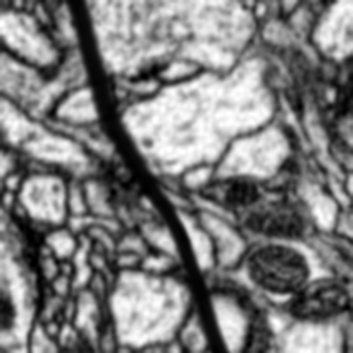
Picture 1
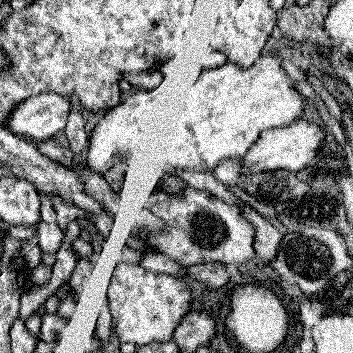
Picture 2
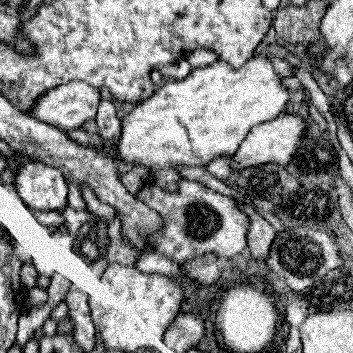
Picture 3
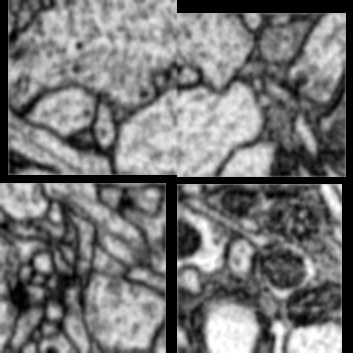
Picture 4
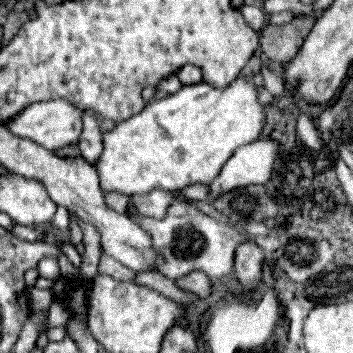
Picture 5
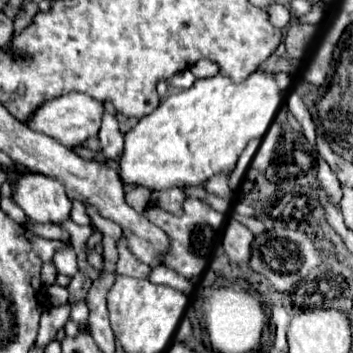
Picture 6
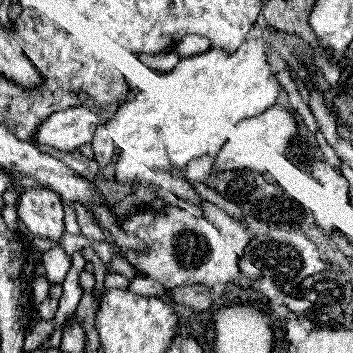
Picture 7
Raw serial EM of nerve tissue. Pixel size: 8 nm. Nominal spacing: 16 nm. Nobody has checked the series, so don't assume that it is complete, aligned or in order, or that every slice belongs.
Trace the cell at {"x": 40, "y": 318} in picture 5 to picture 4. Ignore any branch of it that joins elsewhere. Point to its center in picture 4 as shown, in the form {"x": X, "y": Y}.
{"x": 29, "y": 320}

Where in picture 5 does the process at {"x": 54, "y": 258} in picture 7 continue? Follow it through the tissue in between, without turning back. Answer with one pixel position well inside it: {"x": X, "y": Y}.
{"x": 48, "y": 267}

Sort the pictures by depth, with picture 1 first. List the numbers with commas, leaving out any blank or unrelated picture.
1, 7, 2, 3, 6, 4, 5

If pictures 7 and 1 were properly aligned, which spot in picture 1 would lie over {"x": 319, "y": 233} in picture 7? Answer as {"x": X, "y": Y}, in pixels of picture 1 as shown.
{"x": 321, "y": 239}

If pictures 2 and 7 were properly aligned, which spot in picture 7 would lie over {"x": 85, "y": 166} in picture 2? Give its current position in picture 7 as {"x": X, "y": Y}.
{"x": 109, "y": 178}

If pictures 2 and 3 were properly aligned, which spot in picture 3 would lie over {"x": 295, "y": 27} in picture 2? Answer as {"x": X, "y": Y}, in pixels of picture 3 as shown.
{"x": 291, "y": 27}

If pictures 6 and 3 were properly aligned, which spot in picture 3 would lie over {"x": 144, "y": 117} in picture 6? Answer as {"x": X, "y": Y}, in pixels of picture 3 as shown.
{"x": 140, "y": 103}

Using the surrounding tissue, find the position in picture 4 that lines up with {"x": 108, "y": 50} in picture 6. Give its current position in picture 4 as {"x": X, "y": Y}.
{"x": 107, "y": 43}

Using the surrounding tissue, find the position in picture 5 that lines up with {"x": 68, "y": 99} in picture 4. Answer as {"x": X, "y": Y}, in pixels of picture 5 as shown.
{"x": 55, "y": 111}

